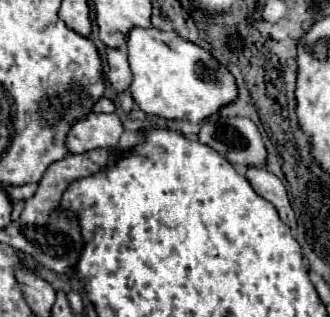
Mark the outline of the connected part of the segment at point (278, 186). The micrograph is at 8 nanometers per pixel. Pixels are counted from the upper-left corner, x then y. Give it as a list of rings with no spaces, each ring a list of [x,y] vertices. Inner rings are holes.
[[[249,166],[245,176],[247,176],[249,184],[253,186],[253,190],[255,190],[261,198],[269,200],[269,202],[275,206],[275,210],[279,212],[279,218],[281,218],[287,226],[293,226],[293,224],[295,224],[295,212],[293,212],[293,208],[291,208],[291,204],[289,204],[287,190],[285,190],[283,182],[281,182],[275,174],[267,172],[265,168],[255,168],[255,166]]]

